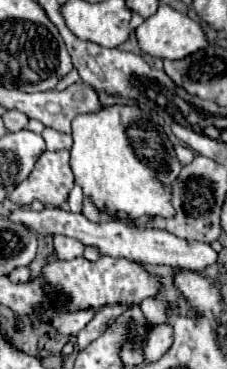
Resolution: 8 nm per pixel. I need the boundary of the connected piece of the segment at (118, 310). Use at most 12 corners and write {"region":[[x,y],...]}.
{"region":[[105,305],[77,335],[79,349],[97,339],[127,305]]}

